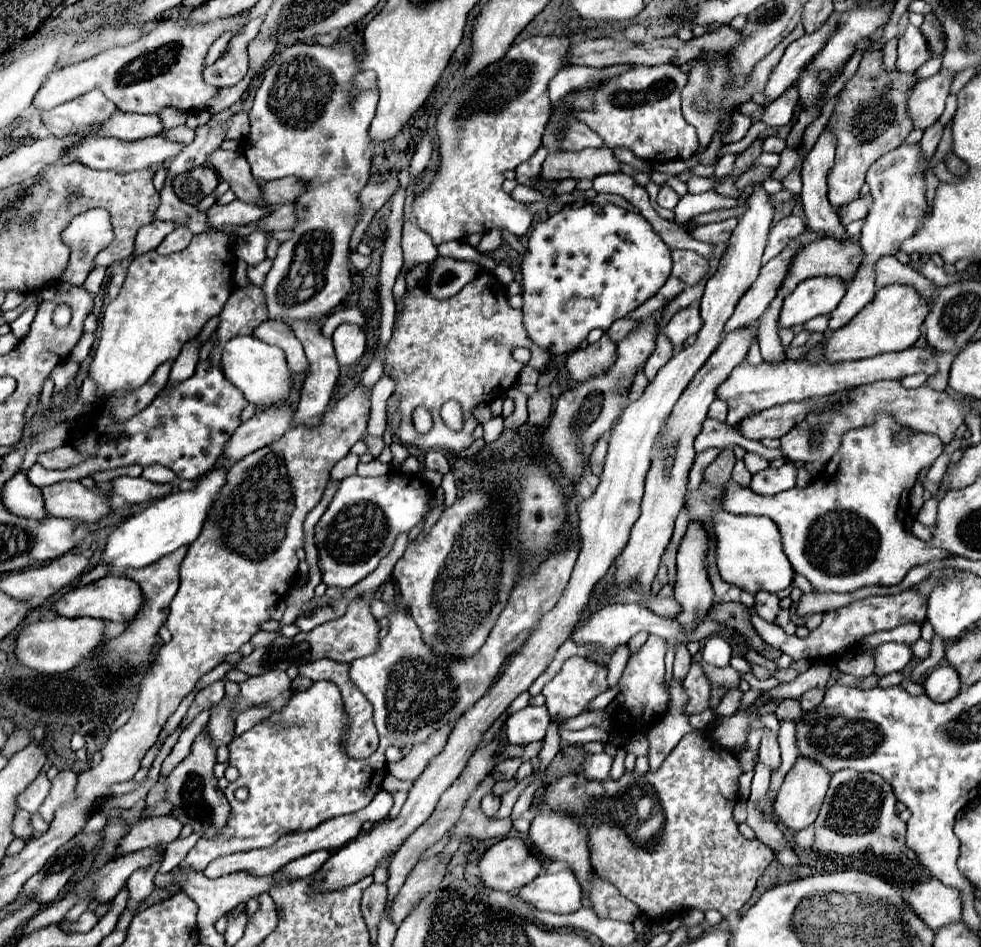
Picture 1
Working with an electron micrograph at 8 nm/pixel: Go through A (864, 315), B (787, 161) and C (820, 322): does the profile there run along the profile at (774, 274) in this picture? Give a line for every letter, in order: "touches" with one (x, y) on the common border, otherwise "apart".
A: apart
B: apart
C: apart

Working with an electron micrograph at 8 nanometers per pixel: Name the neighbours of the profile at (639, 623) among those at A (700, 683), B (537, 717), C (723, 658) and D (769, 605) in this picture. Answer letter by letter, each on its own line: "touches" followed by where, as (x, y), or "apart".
A: apart
B: apart
C: touches (717, 633)
D: apart

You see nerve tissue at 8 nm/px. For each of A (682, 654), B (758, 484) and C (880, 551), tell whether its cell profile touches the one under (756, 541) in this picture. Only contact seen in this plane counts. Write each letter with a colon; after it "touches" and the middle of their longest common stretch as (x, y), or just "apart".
A: apart
B: apart
C: touches (774, 524)

